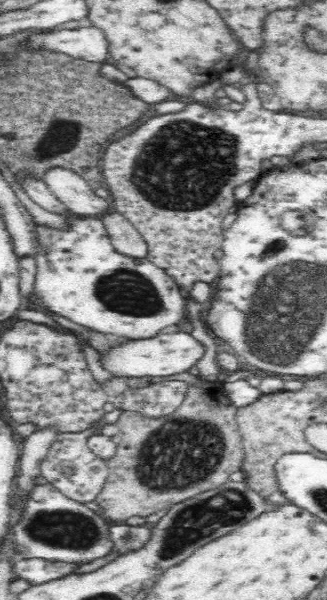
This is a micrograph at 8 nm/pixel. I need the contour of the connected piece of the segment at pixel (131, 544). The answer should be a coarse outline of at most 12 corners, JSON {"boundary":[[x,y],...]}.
{"boundary":[[110,523],[110,554],[140,550],[152,539],[152,527]]}

